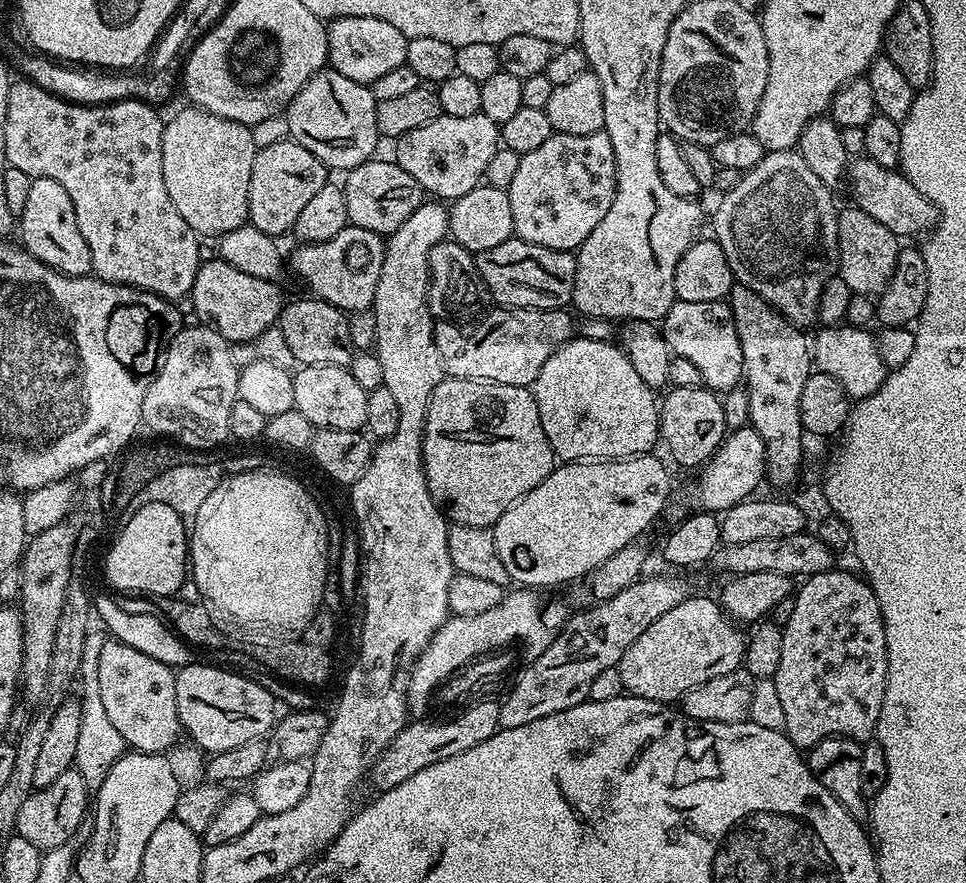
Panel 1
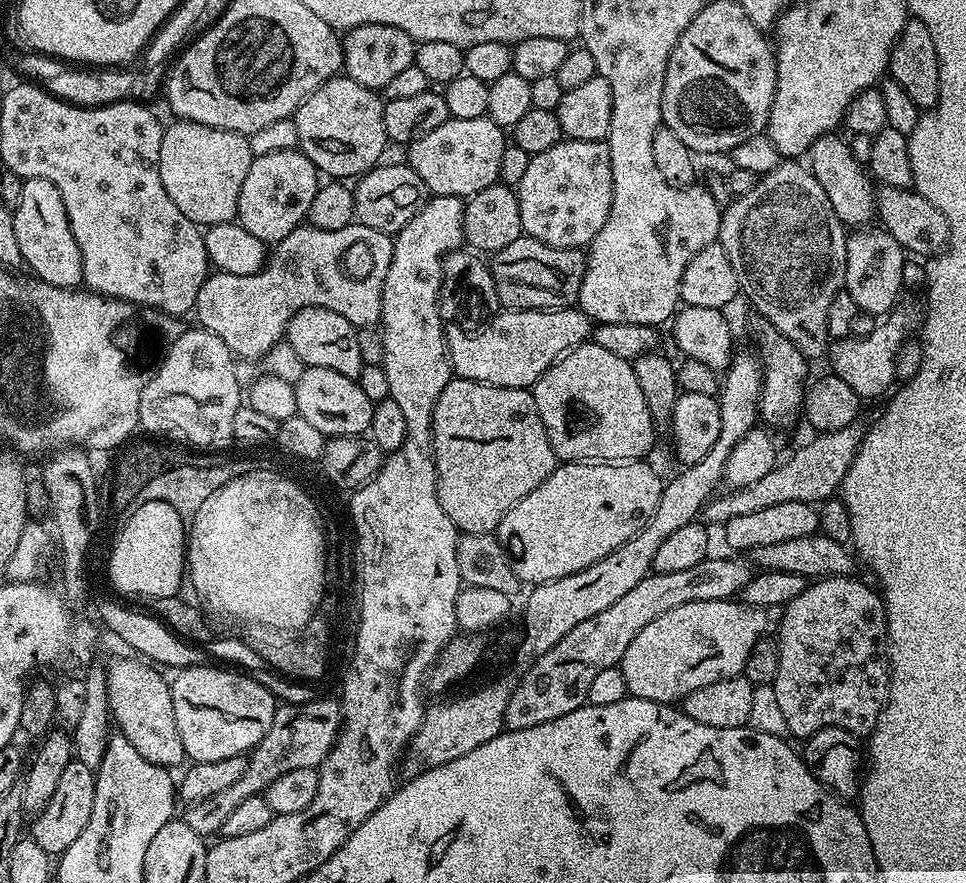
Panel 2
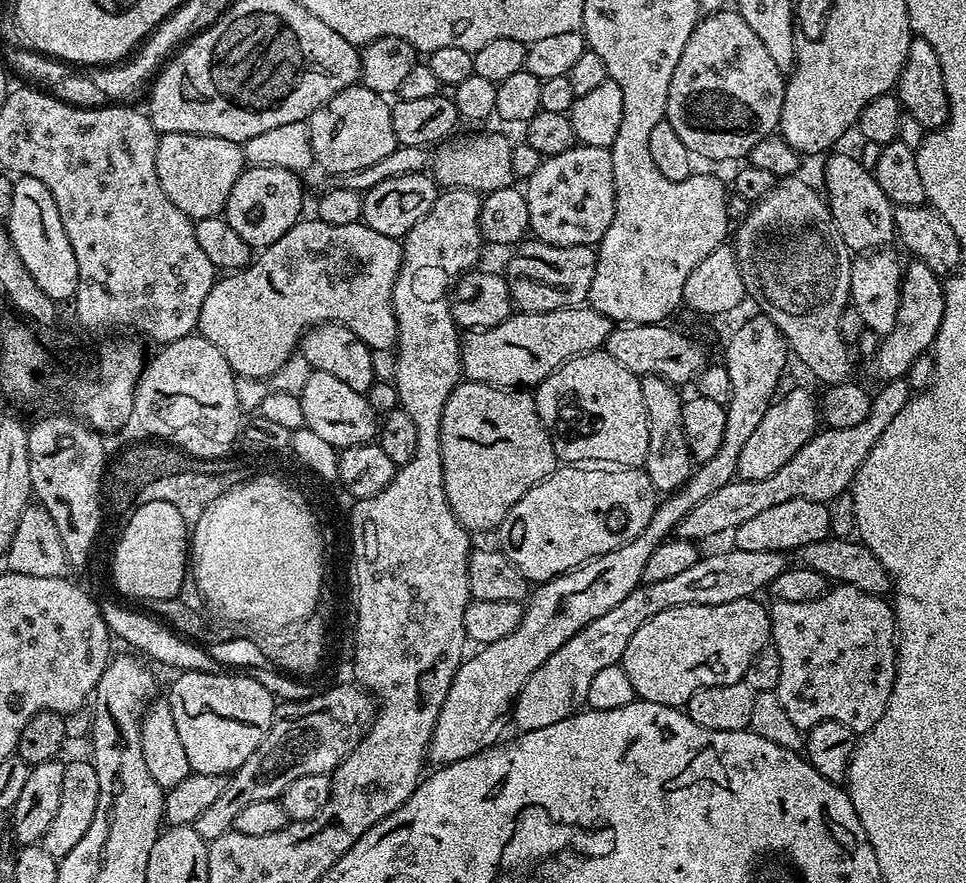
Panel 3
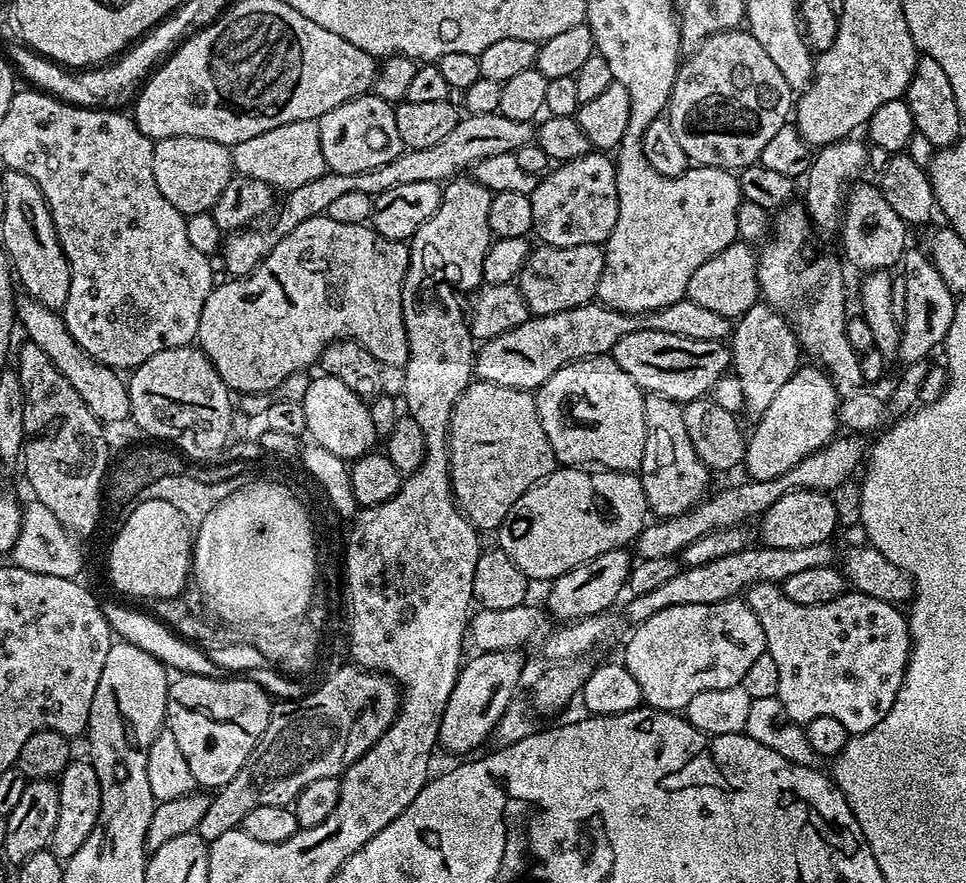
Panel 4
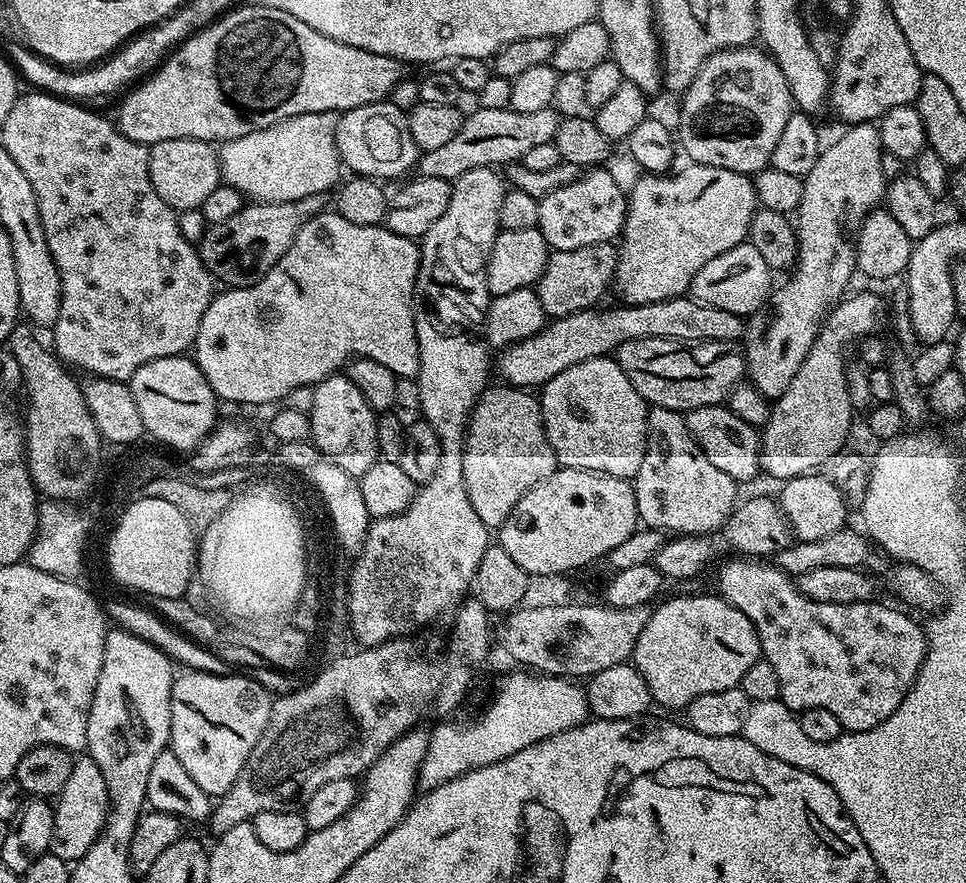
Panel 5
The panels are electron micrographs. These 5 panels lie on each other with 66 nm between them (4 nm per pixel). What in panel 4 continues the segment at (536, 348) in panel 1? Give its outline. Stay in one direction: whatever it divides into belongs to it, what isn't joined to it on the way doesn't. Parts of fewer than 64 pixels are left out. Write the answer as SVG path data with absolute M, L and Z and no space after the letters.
M687 298L656 312L643 314L619 312L606 308L599 302L593 302L562 310L558 314L532 316L522 322L522 326L514 326L514 330L498 334L498 338L483 341L476 354L474 372L479 379L494 382L498 386L535 390L544 385L550 374L562 370L562 366L591 356L607 356L618 338L623 338L625 334L634 334L634 330L643 328L699 340L727 341L730 336L729 317L714 314L714 310L706 310L706 306L698 306L698 302Z

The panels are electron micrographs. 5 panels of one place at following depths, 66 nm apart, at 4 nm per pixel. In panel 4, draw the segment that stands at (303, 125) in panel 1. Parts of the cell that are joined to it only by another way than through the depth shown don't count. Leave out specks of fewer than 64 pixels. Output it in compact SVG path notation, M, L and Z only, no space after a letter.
M365 94L342 102L342 106L334 106L334 110L320 117L320 145L325 169L338 174L358 174L394 162L394 158L405 151L402 138L398 138L395 113L396 109L389 101L375 94Z

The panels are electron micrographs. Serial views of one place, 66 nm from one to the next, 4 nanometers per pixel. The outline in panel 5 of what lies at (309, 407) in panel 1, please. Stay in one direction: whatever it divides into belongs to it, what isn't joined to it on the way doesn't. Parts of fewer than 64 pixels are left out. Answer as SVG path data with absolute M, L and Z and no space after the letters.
M333 374L314 387L314 404L310 413L310 440L327 459L332 460L353 478L370 470L378 459L376 451L377 413L373 412L362 390L348 380L347 375Z

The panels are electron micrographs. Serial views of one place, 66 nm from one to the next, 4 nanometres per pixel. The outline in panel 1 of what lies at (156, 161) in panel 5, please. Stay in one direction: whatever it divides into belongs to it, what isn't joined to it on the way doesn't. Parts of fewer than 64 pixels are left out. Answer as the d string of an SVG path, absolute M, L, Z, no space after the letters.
M184 106L172 121L169 119L165 123L162 134L162 178L166 178L166 194L170 194L174 210L178 210L178 214L182 214L182 218L186 218L188 225L201 237L219 238L248 224L250 170L254 170L257 151L249 125L210 114L195 106Z

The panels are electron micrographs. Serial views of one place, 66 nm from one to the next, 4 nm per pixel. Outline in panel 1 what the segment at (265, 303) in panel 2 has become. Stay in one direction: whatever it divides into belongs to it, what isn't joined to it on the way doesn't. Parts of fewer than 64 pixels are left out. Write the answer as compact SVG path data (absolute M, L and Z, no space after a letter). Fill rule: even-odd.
M349 226L338 230L338 234L326 242L301 243L292 262L290 258L290 268L304 279L315 299L325 300L345 314L367 313L374 302L374 290L378 290L385 243L385 237L379 232ZM221 258L205 259L196 272L190 301L201 325L214 328L233 345L247 345L279 321L282 307L279 286L271 280L250 277Z

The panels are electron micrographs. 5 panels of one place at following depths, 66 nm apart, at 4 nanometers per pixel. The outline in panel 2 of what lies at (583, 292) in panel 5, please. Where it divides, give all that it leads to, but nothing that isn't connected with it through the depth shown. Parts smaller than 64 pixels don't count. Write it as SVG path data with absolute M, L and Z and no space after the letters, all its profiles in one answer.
M521 234L517 240L510 242L510 246L494 253L490 260L490 267L494 286L498 290L498 298L505 309L539 308L541 310L555 310L573 307L579 301L587 261L587 255L581 249L546 246L546 242L538 242L534 238Z

